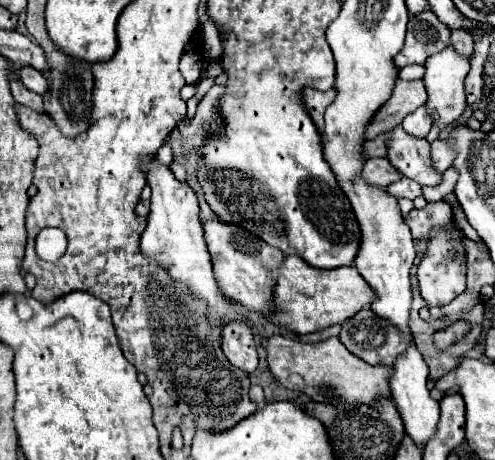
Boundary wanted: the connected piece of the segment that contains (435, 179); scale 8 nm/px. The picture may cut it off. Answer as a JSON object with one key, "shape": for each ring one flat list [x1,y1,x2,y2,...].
{"shape":[[395,126,391,132,389,154,387,158,395,168,421,186,437,186,441,182,441,172,437,172,431,164,429,144,427,140,415,140,415,136,407,136,401,126]]}

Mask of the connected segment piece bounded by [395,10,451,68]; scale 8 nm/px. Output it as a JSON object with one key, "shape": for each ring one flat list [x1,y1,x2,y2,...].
{"shape":[[431,10,411,16,407,26,407,38,403,50,395,56,395,66,403,68,409,64,425,64,429,56,449,46,451,30,437,20]]}

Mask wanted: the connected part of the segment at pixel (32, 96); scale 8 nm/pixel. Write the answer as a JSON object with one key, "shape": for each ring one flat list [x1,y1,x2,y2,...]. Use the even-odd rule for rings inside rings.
{"shape":[[11,80,11,94,15,98,15,102,23,104,23,106,29,106,29,108,35,108,37,112,43,112,43,100,39,94,27,90,19,80]]}

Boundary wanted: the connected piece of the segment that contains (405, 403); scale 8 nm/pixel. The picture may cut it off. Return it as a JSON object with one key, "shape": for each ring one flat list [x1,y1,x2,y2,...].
{"shape":[[411,344,407,348,407,352,395,362,395,372,391,376,391,394,393,394,393,400,395,400,395,406,403,418,403,424,405,424,405,432,417,442,417,444,425,444,433,434,435,434,435,428,437,428,437,422,439,422,439,402,431,398,429,394,429,388,427,388,427,376,429,376,429,368,423,360,423,356,419,354,417,346]]}

